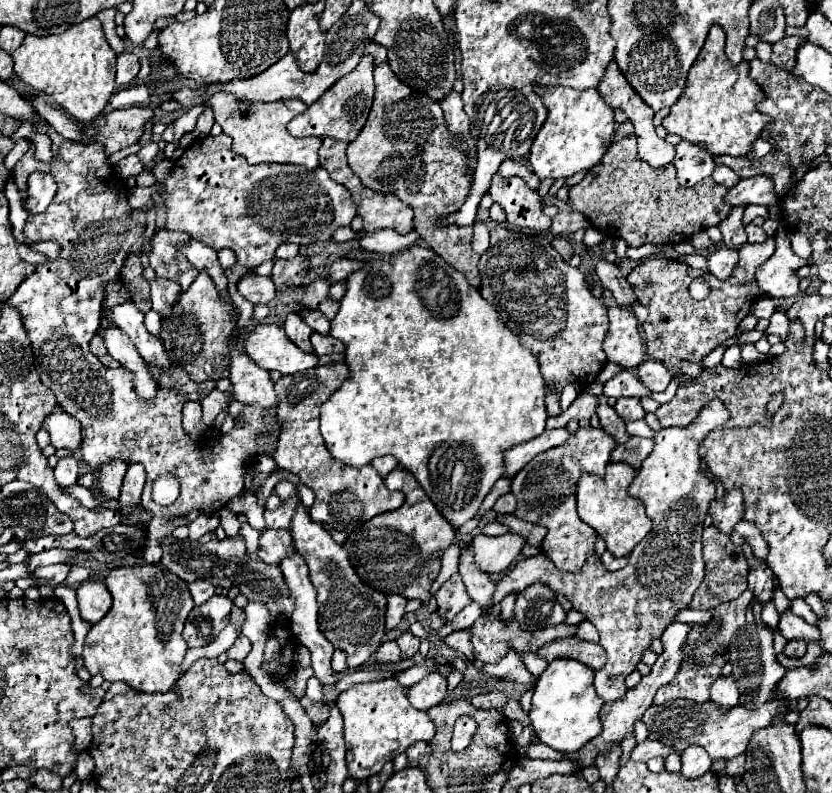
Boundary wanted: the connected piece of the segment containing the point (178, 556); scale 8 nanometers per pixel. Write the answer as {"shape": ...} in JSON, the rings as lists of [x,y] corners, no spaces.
{"shape":[[[167,536],[161,544],[165,552],[165,568],[183,578],[185,582],[191,580],[207,580],[213,586],[223,586],[227,590],[239,588],[243,584],[245,596],[251,602],[263,602],[273,618],[291,618],[291,610],[295,610],[295,598],[291,598],[291,592],[287,590],[287,584],[283,582],[283,572],[279,566],[267,566],[261,560],[251,560],[247,556],[245,540],[239,536],[217,540],[213,538],[207,544],[195,542],[195,540],[177,540],[173,536]]]}

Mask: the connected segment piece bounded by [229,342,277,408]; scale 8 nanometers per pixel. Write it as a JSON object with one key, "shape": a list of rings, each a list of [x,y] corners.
{"shape":[[[233,342],[231,350],[231,368],[229,380],[233,386],[233,398],[243,404],[261,404],[265,408],[277,408],[277,394],[273,390],[273,382],[267,370],[261,370],[247,358],[243,348],[235,348]]]}

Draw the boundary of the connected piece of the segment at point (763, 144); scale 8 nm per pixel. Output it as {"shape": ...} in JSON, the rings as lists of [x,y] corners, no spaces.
{"shape":[[[759,138],[759,140],[755,140],[755,142],[753,142],[753,152],[751,152],[751,154],[747,154],[747,158],[761,158],[761,156],[769,154],[771,150],[773,150],[773,144],[771,144],[769,140]]]}

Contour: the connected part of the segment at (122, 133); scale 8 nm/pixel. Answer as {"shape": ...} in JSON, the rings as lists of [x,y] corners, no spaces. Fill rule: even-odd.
{"shape":[[[33,98],[31,100],[31,106],[33,110],[45,120],[49,122],[57,134],[61,134],[65,140],[75,140],[75,142],[81,142],[81,144],[93,144],[93,142],[99,142],[105,146],[105,154],[111,156],[131,144],[135,144],[143,130],[145,130],[145,124],[155,116],[153,110],[149,106],[131,106],[131,108],[123,108],[123,110],[113,110],[109,114],[103,114],[103,116],[97,116],[95,120],[91,122],[77,122],[75,118],[71,118],[67,112],[63,112],[59,106],[55,104],[49,104],[45,102],[43,98]]]}

